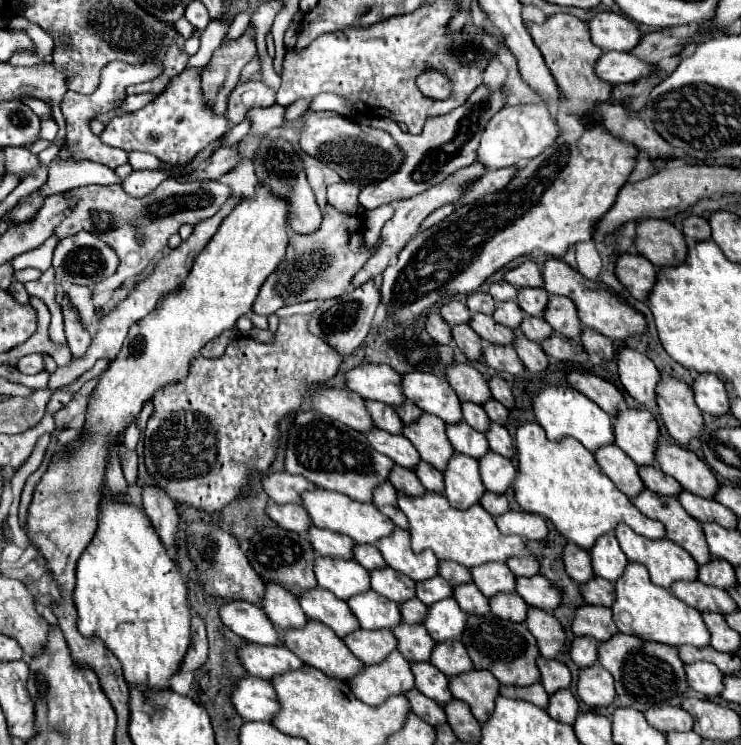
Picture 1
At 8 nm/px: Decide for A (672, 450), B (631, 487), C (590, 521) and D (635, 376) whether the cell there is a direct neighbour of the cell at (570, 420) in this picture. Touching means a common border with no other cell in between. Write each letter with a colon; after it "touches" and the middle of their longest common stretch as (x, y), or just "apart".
A: apart
B: touches (603, 446)
C: touches (562, 437)
D: apart

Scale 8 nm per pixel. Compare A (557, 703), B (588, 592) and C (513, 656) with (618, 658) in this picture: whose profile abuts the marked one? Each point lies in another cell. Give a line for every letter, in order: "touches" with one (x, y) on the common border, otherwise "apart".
A: apart
B: apart
C: apart

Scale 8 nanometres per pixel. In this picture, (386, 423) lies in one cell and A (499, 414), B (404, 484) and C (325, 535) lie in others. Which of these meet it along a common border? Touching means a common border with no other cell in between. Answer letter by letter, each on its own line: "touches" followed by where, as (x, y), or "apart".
A: apart
B: apart
C: apart

